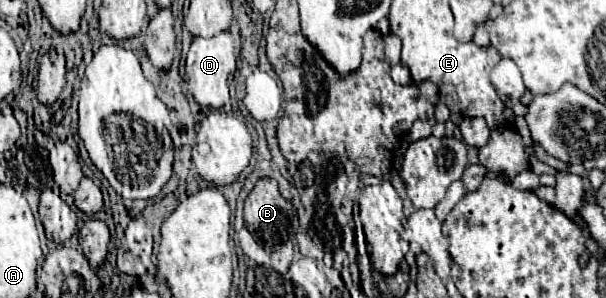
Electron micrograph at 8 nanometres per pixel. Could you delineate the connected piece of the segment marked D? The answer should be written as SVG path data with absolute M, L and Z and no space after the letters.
M221 32L213 38L193 38L191 48L187 52L185 80L187 80L187 90L201 106L219 110L225 104L229 104L229 76L235 74L237 56L239 52L229 32Z

